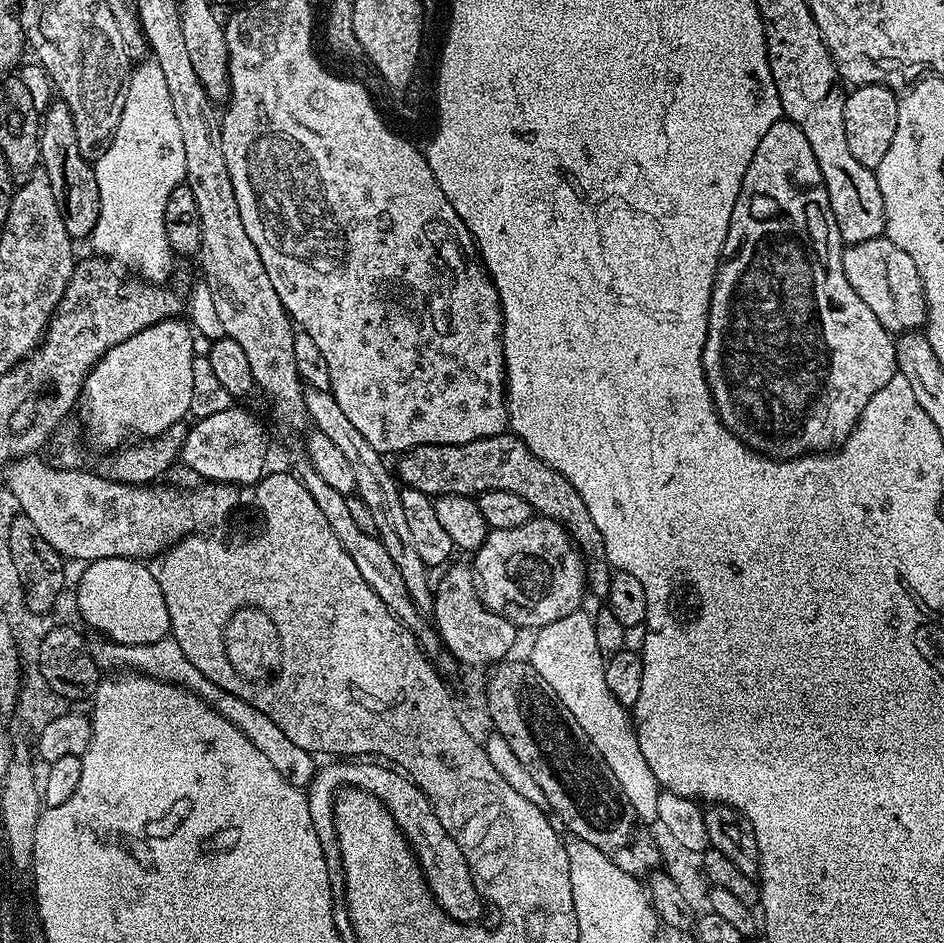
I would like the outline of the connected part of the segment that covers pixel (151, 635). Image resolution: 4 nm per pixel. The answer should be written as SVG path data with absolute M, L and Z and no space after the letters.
M128 557L108 558L91 561L82 578L76 584L76 608L80 616L93 628L100 632L101 637L116 640L120 644L145 644L146 642L158 642L169 635L172 623L170 614L166 610L166 598L162 594L162 586L159 577L152 573L141 561Z

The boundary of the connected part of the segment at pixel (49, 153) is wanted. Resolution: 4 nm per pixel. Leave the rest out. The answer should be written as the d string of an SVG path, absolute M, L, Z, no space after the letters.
M56 100L43 111L39 131L42 170L50 179L66 232L73 240L87 239L91 237L93 228L98 222L98 214L101 212L97 176L95 167L78 147L73 115L64 101Z

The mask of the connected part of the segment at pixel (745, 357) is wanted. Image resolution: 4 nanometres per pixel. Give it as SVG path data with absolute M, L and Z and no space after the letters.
M782 118L762 134L762 142L758 142L754 158L750 158L746 178L742 178L740 193L734 202L730 226L724 239L724 261L716 269L716 281L710 298L708 337L702 354L704 377L712 391L712 401L721 422L747 448L770 456L773 460L795 460L798 456L807 457L809 454L826 452L843 444L844 439L856 429L856 423L866 402L870 402L870 398L874 398L874 394L878 394L878 390L882 390L882 386L886 386L886 382L890 382L890 378L897 375L896 341L893 333L887 332L882 322L874 318L870 306L866 306L866 302L862 302L862 298L854 294L854 286L850 286L842 270L843 253L840 231L834 222L834 210L830 210L830 198L824 188L818 158L814 158L814 150L810 142L806 142L806 134L798 130L794 121Z

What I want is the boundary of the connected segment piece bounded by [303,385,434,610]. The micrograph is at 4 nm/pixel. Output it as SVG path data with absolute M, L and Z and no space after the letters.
M305 385L303 404L309 421L312 420L317 427L315 429L329 438L351 465L356 479L355 493L371 510L377 528L376 535L389 551L390 558L397 563L410 598L421 610L431 609L434 588L430 580L428 584L428 567L422 562L422 558L418 556L418 550L415 549L415 541L413 541L411 529L408 528L406 514L403 512L400 488L395 475L393 473L390 475L388 472L384 462L385 457L374 450L374 446L370 446L370 442L359 433L350 418L343 414L342 408L338 406L337 400L329 391Z

